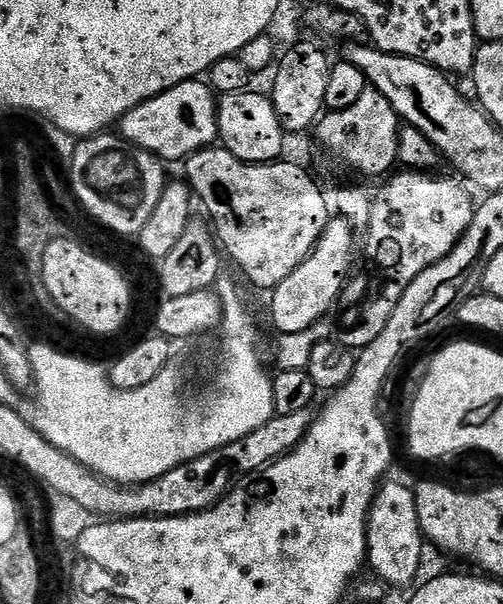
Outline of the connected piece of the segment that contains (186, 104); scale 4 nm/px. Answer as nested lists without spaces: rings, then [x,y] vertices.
[[[205,80],[185,81],[128,111],[120,122],[120,136],[153,153],[163,162],[185,162],[201,149],[209,149],[219,140],[216,94]]]

